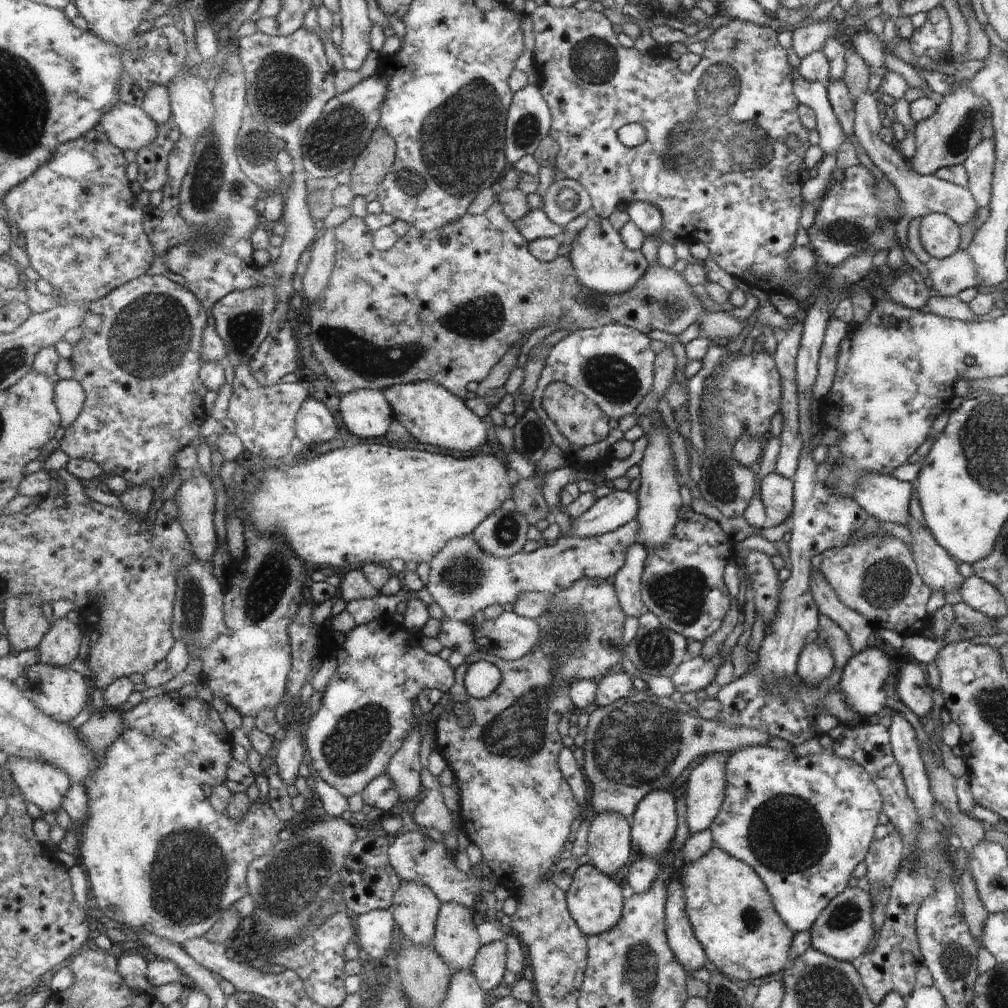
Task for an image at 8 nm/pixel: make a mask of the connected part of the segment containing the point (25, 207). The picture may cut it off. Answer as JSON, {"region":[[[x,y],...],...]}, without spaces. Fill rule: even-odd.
{"region":[[[98,128],[91,131],[90,134],[81,136],[81,138],[75,141],[69,141],[67,144],[59,146],[47,164],[42,164],[42,167],[39,168],[33,176],[27,178],[25,182],[18,184],[17,187],[11,188],[1,199],[8,213],[8,217],[14,220],[17,230],[24,234],[24,238],[26,239],[26,252],[29,254],[31,266],[37,271],[40,277],[52,284],[55,289],[52,294],[60,298],[60,305],[74,301],[94,303],[97,300],[107,297],[117,288],[123,287],[125,284],[149,273],[150,267],[154,264],[154,245],[150,242],[150,238],[147,237],[144,228],[146,210],[139,204],[137,196],[133,194],[133,190],[131,190],[131,184],[129,183],[129,178],[127,178],[127,172],[125,172],[125,170],[127,170],[127,164],[123,149],[111,144],[105,131]]]}

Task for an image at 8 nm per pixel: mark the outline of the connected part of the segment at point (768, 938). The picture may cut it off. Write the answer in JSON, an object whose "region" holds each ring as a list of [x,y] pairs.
{"region":[[[715,844],[695,862],[681,862],[682,886],[686,912],[693,926],[698,944],[706,952],[707,960],[729,979],[746,984],[778,972],[787,962],[787,951],[794,941],[794,934],[775,913],[769,894],[758,874],[742,861],[737,861]]]}

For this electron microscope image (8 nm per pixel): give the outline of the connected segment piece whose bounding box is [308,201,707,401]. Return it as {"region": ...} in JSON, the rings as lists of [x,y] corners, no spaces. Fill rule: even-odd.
{"region":[[[496,201],[487,212],[483,215],[471,215],[468,213],[463,219],[460,219],[453,225],[448,225],[439,231],[420,232],[414,227],[403,238],[398,238],[398,242],[389,251],[379,251],[374,248],[374,234],[369,230],[369,226],[365,224],[365,220],[352,215],[347,221],[344,221],[337,227],[340,233],[340,245],[336,250],[336,262],[334,265],[333,275],[330,277],[330,286],[323,292],[324,303],[319,306],[313,306],[310,312],[311,331],[309,332],[309,341],[315,353],[317,361],[323,366],[324,373],[335,386],[335,389],[343,396],[349,392],[360,389],[378,389],[387,390],[389,388],[419,382],[433,382],[443,386],[449,392],[454,393],[463,401],[467,398],[467,392],[470,392],[475,384],[481,384],[489,372],[495,368],[495,364],[499,364],[499,360],[507,354],[507,350],[518,343],[527,332],[536,330],[541,320],[546,319],[546,322],[541,325],[553,324],[559,318],[562,318],[560,328],[575,324],[577,329],[595,329],[609,324],[621,324],[633,329],[638,329],[641,333],[651,334],[653,330],[664,331],[671,333],[673,336],[685,332],[700,315],[707,312],[695,297],[695,292],[692,292],[692,285],[682,273],[675,270],[664,268],[662,265],[649,268],[646,276],[639,280],[635,289],[623,295],[599,295],[597,292],[591,291],[589,288],[582,286],[575,277],[574,265],[571,258],[559,256],[555,261],[546,262],[538,260],[530,252],[530,242],[517,229],[514,222],[503,211],[502,205]]]}

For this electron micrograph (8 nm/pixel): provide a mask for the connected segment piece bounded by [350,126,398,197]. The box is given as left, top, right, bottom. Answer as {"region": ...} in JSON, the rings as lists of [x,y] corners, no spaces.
{"region":[[[379,126],[351,172],[350,185],[355,197],[364,197],[376,190],[387,179],[397,159],[395,138]]]}

